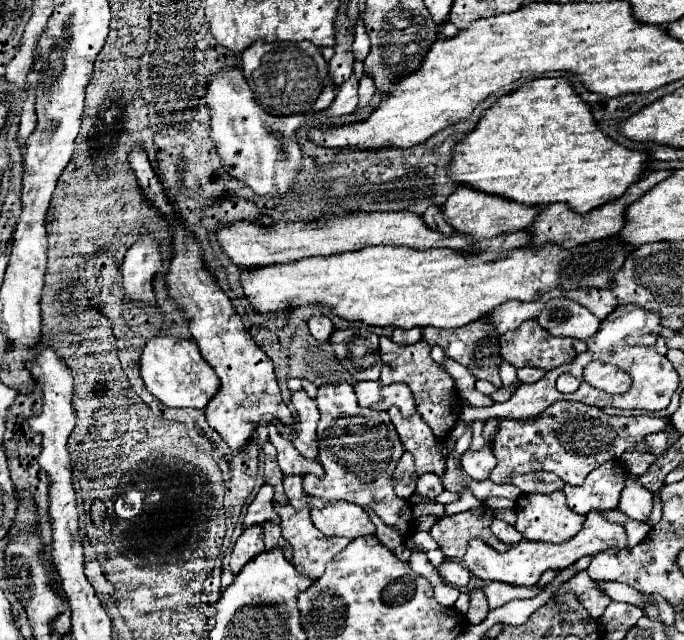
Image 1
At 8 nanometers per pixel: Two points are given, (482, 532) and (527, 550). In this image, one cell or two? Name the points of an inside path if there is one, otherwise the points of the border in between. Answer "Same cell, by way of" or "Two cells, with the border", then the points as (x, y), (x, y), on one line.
Two cells, with the border (460, 561), (464, 558), (466, 549), (472, 539), (485, 541), (486, 545), (490, 545), (492, 549), (500, 553), (508, 551), (510, 546)

